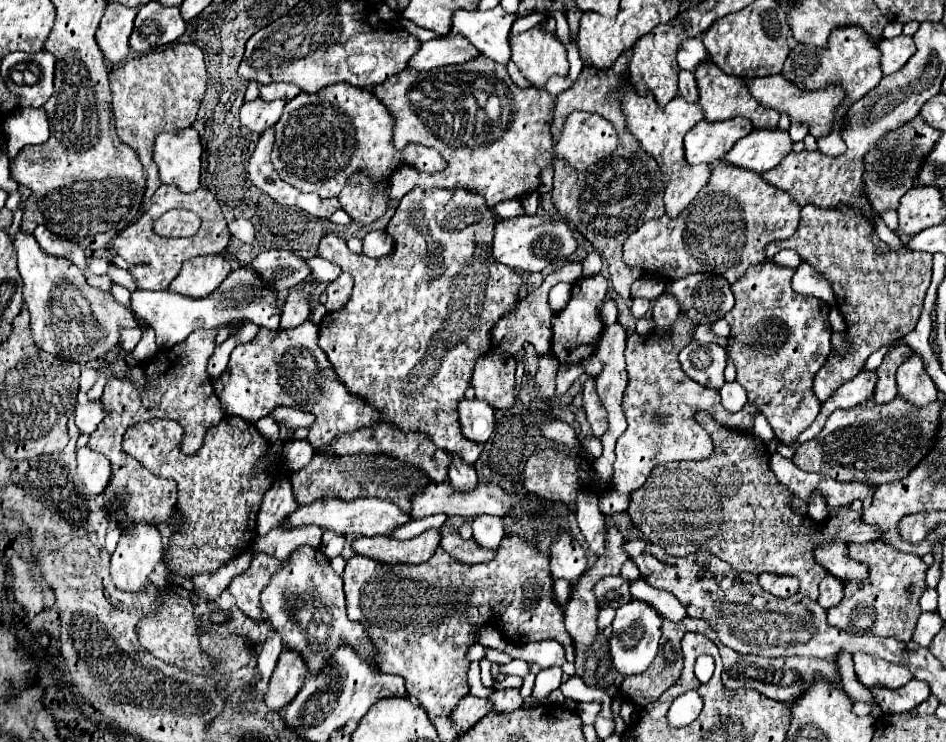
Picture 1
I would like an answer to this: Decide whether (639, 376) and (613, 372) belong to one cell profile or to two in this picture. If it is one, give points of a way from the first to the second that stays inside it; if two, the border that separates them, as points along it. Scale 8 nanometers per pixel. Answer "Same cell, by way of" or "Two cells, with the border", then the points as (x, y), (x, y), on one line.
Two cells, with the border (615, 453), (617, 440), (627, 429), (626, 416), (622, 407), (625, 390), (629, 383), (625, 360), (627, 336)

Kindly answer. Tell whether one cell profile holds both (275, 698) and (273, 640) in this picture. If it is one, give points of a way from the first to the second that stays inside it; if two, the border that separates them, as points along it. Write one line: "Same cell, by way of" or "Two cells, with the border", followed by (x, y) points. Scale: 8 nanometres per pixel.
Two cells, with the border (268, 681), (285, 648)

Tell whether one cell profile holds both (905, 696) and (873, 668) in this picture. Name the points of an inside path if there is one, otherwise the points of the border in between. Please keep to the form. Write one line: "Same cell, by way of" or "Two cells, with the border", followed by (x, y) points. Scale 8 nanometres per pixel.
Two cells, with the border (871, 690), (871, 688), (874, 688), (875, 686), (882, 686), (886, 689), (896, 690), (906, 685), (908, 681), (911, 681), (914, 678)

